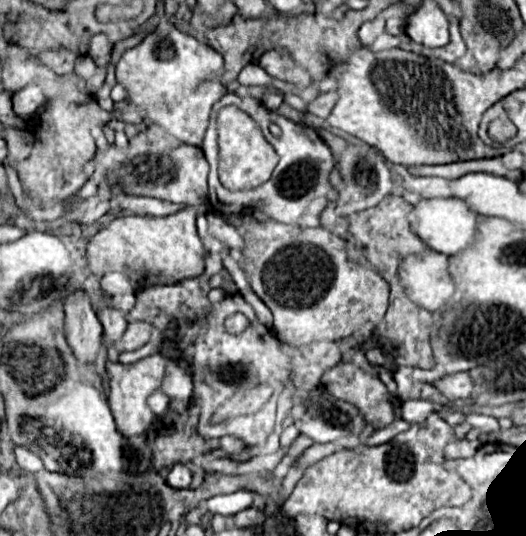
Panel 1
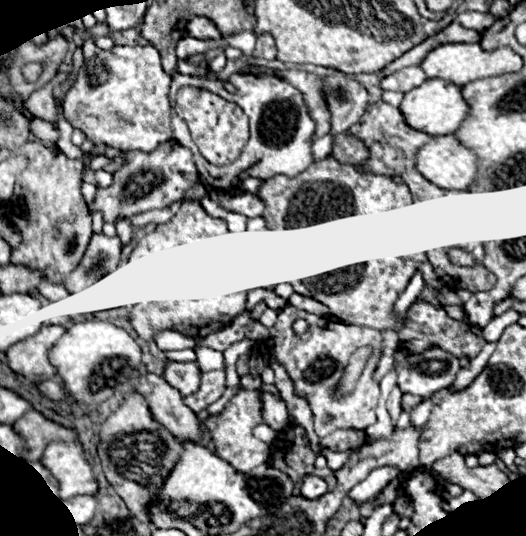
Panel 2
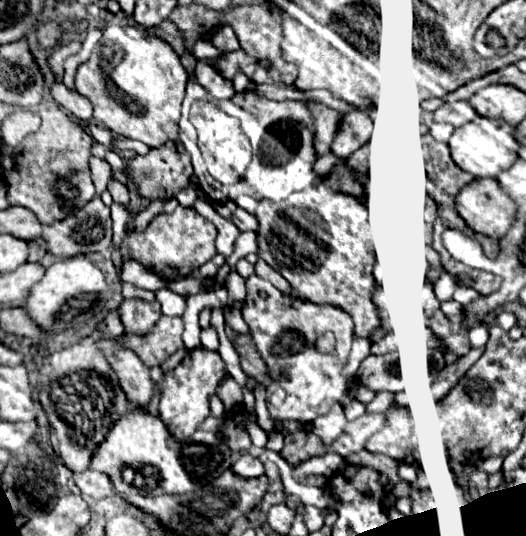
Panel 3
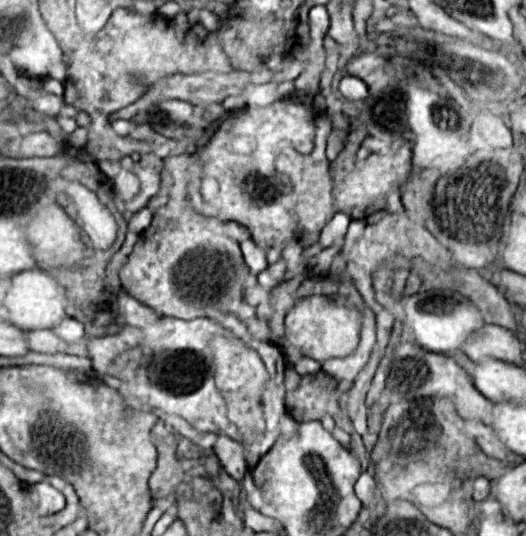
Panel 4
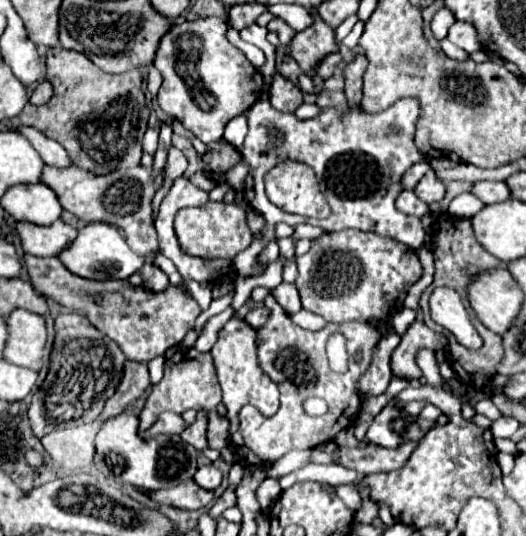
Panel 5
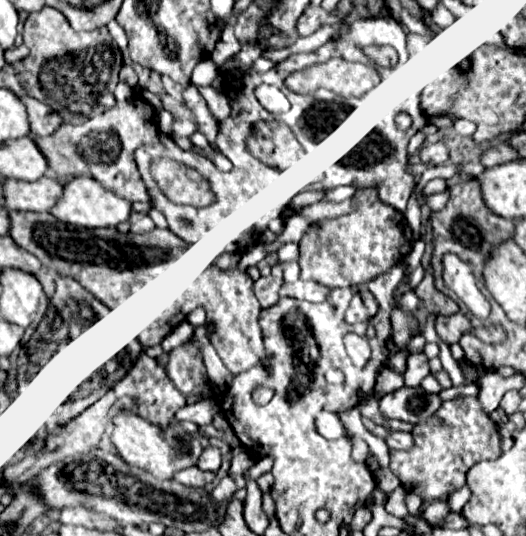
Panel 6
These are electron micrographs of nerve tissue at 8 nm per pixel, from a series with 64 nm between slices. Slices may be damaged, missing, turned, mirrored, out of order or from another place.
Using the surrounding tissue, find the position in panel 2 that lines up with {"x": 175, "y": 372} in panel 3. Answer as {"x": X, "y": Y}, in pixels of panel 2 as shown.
{"x": 226, "y": 414}

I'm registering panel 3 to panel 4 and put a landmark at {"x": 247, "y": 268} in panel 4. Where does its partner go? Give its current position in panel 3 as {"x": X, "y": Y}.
{"x": 269, "y": 262}

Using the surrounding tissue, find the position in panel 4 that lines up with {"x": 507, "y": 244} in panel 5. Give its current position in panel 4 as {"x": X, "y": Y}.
{"x": 29, "y": 285}

